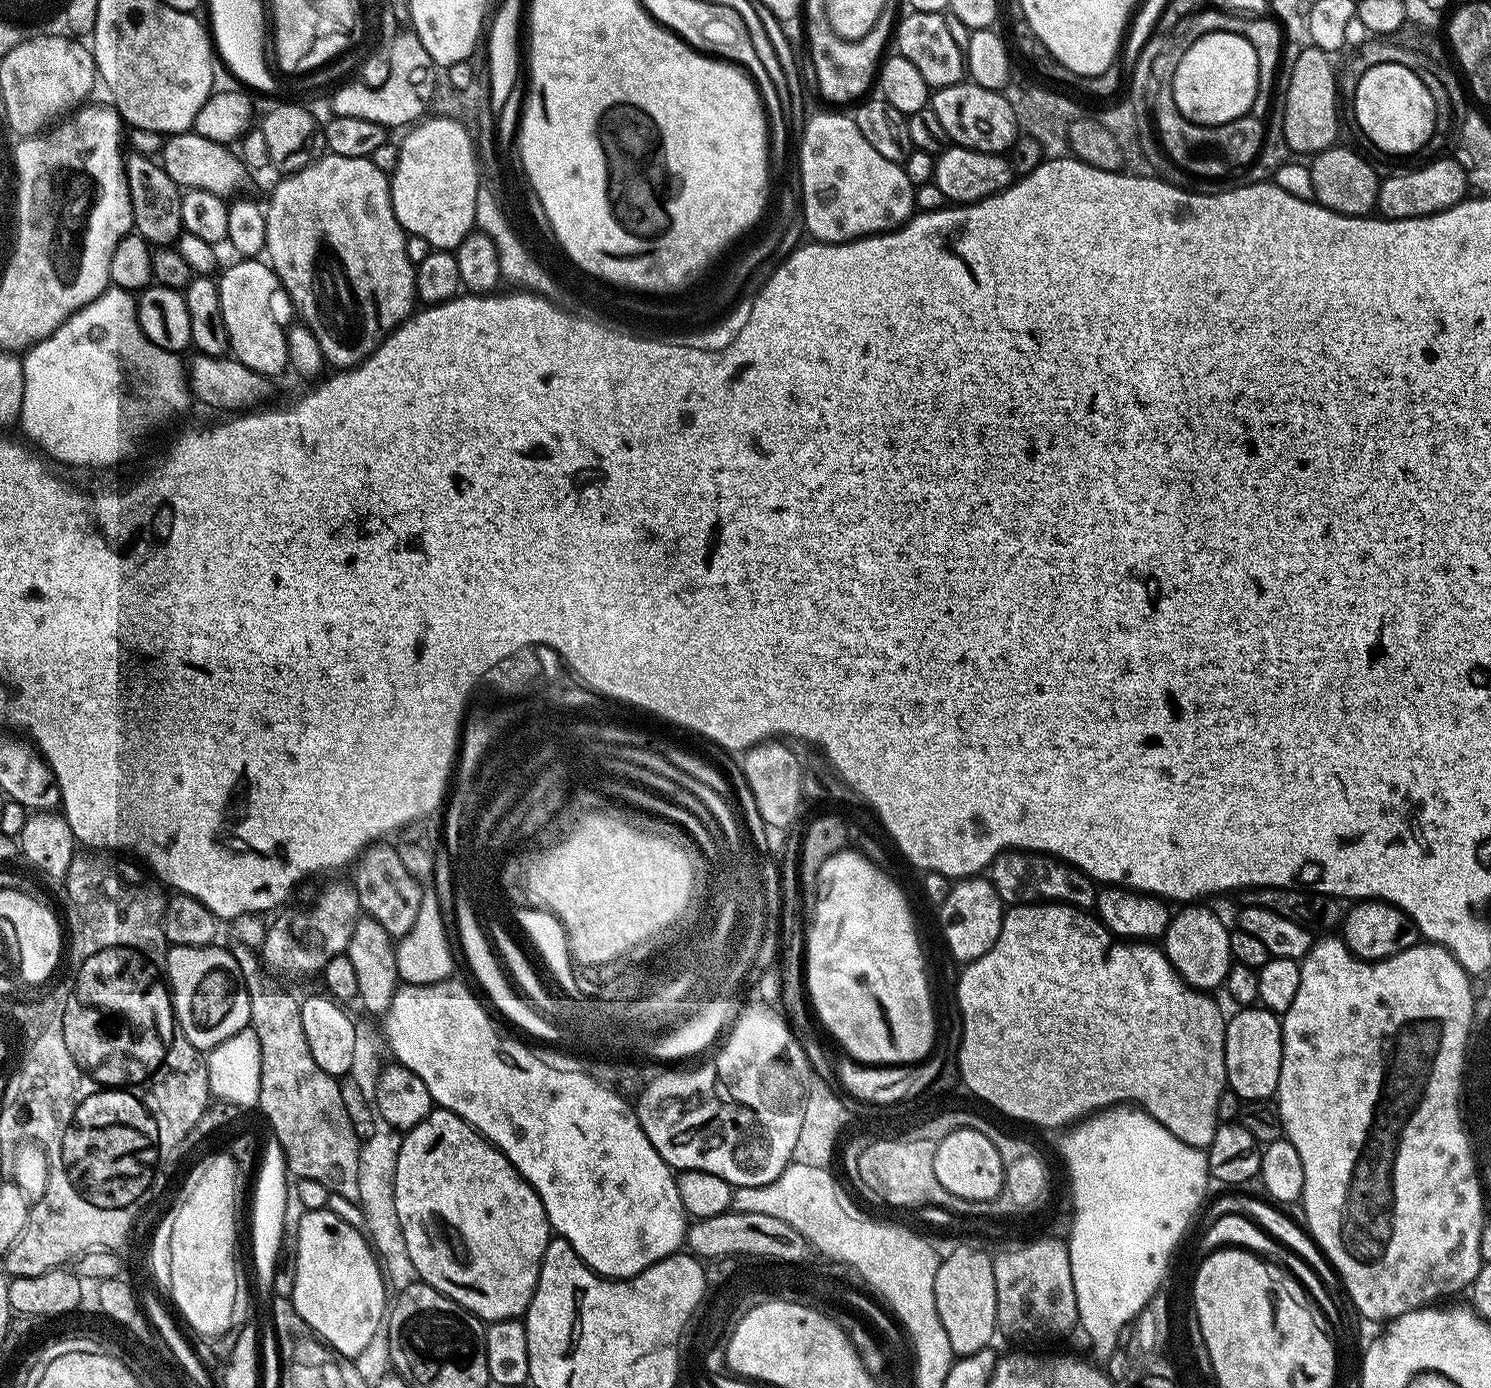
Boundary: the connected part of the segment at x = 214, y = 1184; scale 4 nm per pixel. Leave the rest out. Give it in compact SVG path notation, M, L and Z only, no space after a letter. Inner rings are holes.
M227 1151L220 1160L207 1160L206 1166L192 1171L192 1185L186 1190L184 1208L172 1219L170 1230L170 1267L174 1270L174 1284L167 1291L176 1303L179 1319L188 1323L200 1336L215 1338L227 1330L226 1321L238 1310L236 1303L236 1173L235 1162Z

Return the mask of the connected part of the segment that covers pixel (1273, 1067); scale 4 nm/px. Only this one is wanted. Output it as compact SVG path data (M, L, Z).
M1244 1006L1237 1012L1240 1013L1227 1021L1224 1030L1222 1055L1228 1075L1226 1084L1244 1102L1264 1102L1275 1097L1282 1070L1282 1020L1277 1013L1263 1006Z

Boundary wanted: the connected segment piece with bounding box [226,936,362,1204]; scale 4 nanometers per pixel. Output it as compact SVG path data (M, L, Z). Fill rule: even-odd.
M235 936L230 940L227 941L226 947L238 964L247 994L250 995L249 1027L258 1038L259 1044L259 1098L256 1104L272 1128L273 1139L279 1142L280 1149L283 1150L288 1171L297 1179L304 1177L322 1182L329 1191L338 1192L346 1201L352 1204L359 1203L358 1158L362 1140L354 1132L354 1126L344 1107L339 1081L326 1074L310 1054L302 1030L299 999L282 991L281 986L268 976L270 974L263 968L253 947L244 944Z

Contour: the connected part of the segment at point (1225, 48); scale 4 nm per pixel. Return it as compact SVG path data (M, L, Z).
M1208 32L1185 52L1173 76L1178 110L1191 123L1215 125L1234 122L1252 111L1259 88L1258 56L1254 46L1238 33Z

